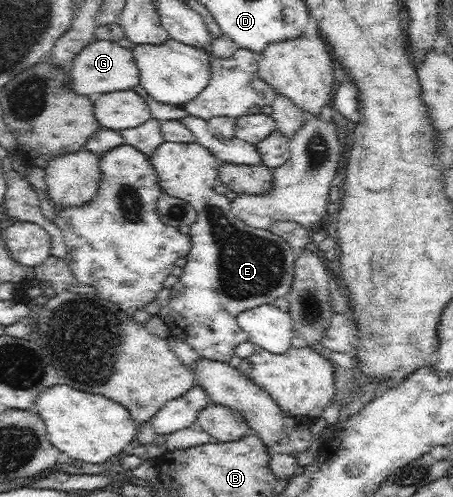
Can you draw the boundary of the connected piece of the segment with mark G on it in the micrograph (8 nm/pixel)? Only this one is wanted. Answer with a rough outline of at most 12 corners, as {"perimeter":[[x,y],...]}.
{"perimeter":[[87,44],[70,62],[70,88],[98,96],[140,86],[132,51]]}

